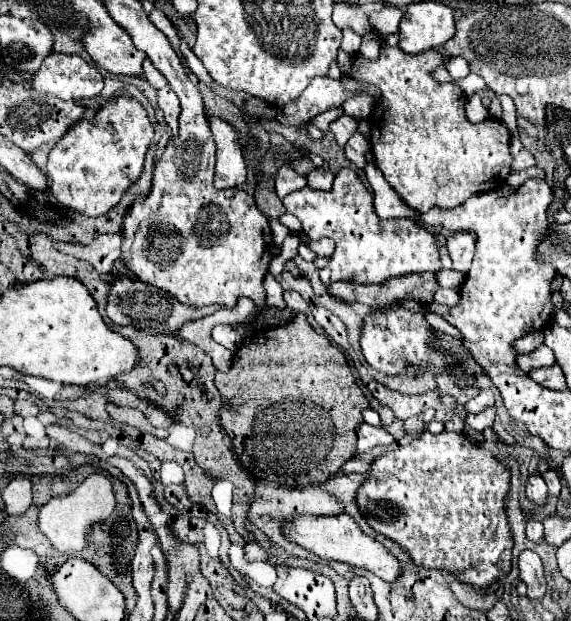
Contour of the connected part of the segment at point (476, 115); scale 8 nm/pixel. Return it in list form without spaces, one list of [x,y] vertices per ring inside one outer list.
[[[473,95],[473,97],[469,97],[465,111],[467,111],[467,119],[471,119],[473,123],[479,123],[479,121],[483,121],[483,119],[489,117],[489,111],[487,111],[487,107],[483,105],[481,95]]]

